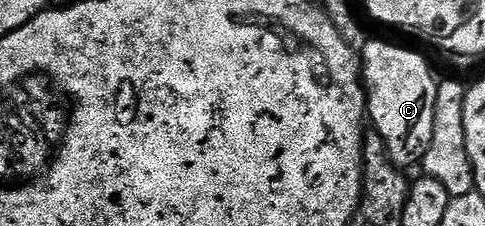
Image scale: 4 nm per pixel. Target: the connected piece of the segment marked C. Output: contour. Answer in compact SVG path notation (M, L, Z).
M368 40L361 49L363 88L367 91L367 116L374 132L381 135L393 163L400 167L418 166L425 151L429 151L429 139L433 139L433 107L437 103L437 77L431 74L431 65L419 53L390 45L387 41Z

